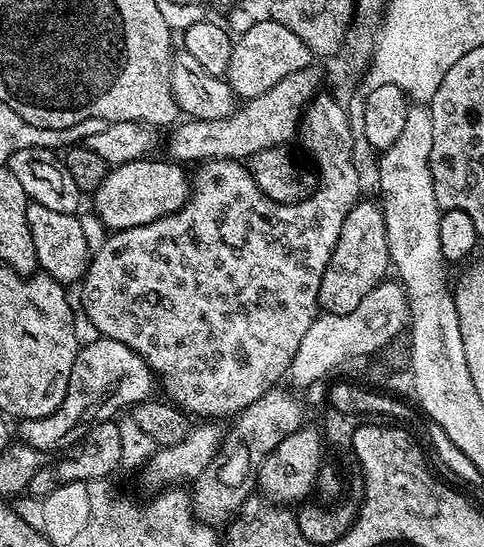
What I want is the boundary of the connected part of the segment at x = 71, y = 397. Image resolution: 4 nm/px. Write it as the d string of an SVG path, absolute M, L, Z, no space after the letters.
M98 337L94 344L86 344L77 350L76 363L62 404L58 404L58 408L50 416L23 419L19 423L20 430L18 426L19 441L41 452L60 450L63 446L75 447L83 439L85 427L97 417L95 414L99 412L100 405L107 400L108 385L111 382L116 382L117 404L125 408L131 408L137 402L149 401L153 397L152 389L155 391L158 386L152 370L146 360L138 356L138 352L126 348L126 344L118 340Z

